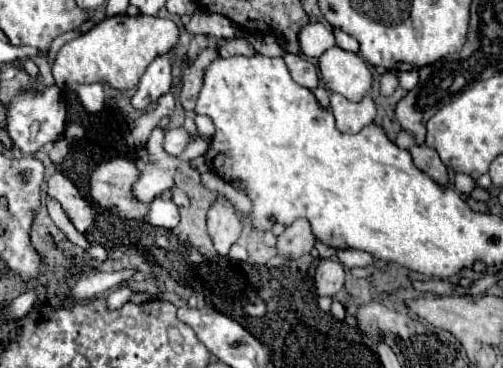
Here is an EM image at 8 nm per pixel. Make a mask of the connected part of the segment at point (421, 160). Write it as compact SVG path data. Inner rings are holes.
M401 131L397 141L399 147L407 149L413 155L413 163L415 167L419 167L421 171L425 171L429 177L433 177L439 185L447 185L449 183L449 173L447 167L443 165L443 161L439 159L437 151L431 151L427 145L417 145L415 139L411 139L411 135L407 135L407 131Z

